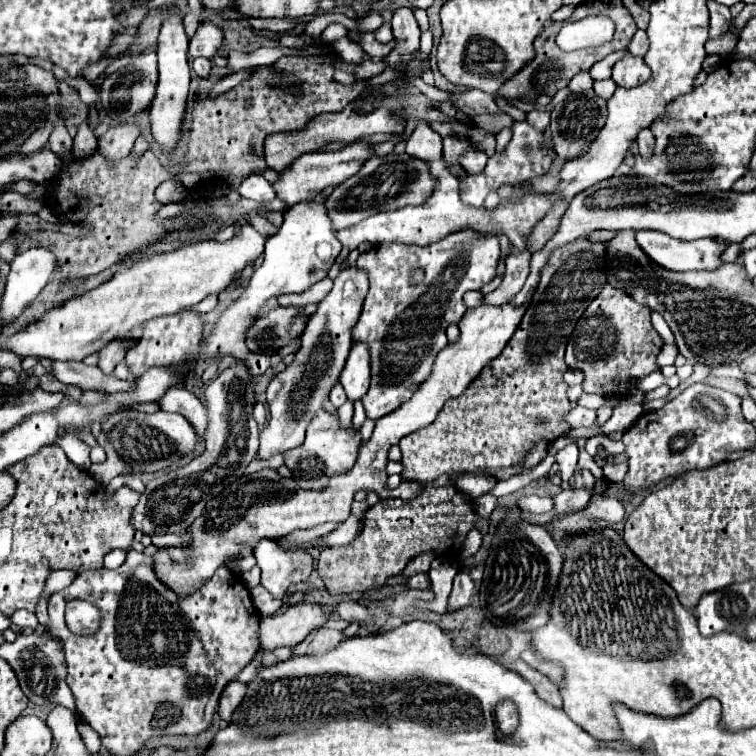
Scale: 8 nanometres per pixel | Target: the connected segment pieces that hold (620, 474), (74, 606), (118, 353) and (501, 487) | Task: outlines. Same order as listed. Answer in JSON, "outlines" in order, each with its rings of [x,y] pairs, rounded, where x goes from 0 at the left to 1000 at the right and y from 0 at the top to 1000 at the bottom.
{"outlines":[[[[800,615],[796,618],[800,634],[806,638],[821,639],[831,623],[831,619],[815,619],[813,615]]],[[[93,795],[87,800],[87,827],[101,840],[127,837],[132,829],[132,808],[116,795]]],[[[153,448],[151,454],[140,456],[140,459],[132,464],[132,480],[130,480],[130,485],[132,485],[140,496],[148,493],[148,488],[151,488],[159,478],[164,478],[167,462],[164,462],[161,456],[164,456],[164,454],[161,454],[159,448]]],[[[709,618],[701,622],[693,622],[689,627],[677,630],[671,635],[659,636],[647,653],[663,657],[696,644],[704,636],[714,634],[708,632],[708,622]]]]}

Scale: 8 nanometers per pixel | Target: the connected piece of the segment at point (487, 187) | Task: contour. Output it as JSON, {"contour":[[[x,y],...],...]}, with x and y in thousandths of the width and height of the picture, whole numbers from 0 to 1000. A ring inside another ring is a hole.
{"contour":[[[680,160],[680,165],[677,165],[677,184],[669,192],[669,197],[661,205],[648,208],[638,229],[619,231],[608,242],[611,269],[627,271],[627,274],[638,274],[643,258],[651,255],[651,253],[656,253],[661,245],[685,245],[685,242],[698,239],[704,234],[714,234],[714,231],[720,231],[728,224],[730,213],[733,213],[730,187],[720,181],[720,173],[706,171],[696,160]]]}

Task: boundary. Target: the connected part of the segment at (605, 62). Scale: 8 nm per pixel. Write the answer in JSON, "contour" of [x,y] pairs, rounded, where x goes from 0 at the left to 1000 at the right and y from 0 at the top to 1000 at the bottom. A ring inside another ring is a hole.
{"contour":[[[829,66],[812,69],[795,81],[787,83],[779,97],[786,106],[800,106],[808,103],[810,90],[815,81],[823,77]]]}

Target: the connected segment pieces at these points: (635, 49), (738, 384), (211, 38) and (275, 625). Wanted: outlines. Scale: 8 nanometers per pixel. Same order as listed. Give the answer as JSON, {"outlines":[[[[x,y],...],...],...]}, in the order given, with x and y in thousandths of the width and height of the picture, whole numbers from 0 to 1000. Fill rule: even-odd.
{"outlines":[[[[841,41],[839,44],[839,49],[836,49],[836,54],[833,54],[833,60],[828,62],[831,65],[831,70],[833,73],[844,73],[844,75],[852,75],[854,73],[854,67],[857,67],[857,60],[860,54],[857,54],[857,49],[854,49],[854,41]]],[[[939,501],[939,507],[947,509],[947,512],[955,512],[960,517],[968,517],[968,520],[974,520],[979,525],[992,525],[989,509],[984,504],[979,504],[979,501]]],[[[267,30],[259,38],[257,49],[251,52],[249,73],[254,78],[259,78],[259,75],[280,75],[291,65],[294,54],[296,54],[296,44],[294,44],[291,36],[280,33],[280,30]]],[[[397,795],[370,813],[344,819],[344,851],[349,858],[392,856],[415,832],[429,829],[434,819],[423,798]]]]}

